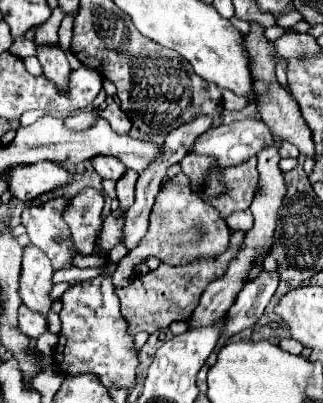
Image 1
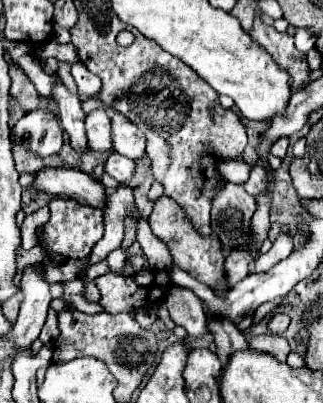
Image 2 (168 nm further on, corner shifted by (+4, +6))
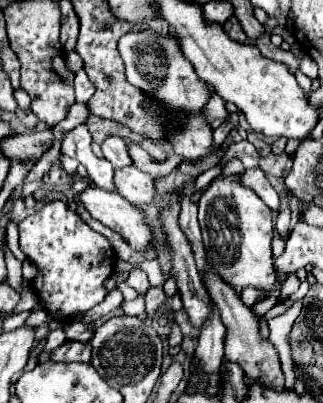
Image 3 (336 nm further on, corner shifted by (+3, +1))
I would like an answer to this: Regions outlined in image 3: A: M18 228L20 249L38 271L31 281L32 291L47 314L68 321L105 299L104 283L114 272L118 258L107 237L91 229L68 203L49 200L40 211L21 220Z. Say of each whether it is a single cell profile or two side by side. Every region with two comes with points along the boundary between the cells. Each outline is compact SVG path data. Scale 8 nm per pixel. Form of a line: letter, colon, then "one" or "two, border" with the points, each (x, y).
A: one

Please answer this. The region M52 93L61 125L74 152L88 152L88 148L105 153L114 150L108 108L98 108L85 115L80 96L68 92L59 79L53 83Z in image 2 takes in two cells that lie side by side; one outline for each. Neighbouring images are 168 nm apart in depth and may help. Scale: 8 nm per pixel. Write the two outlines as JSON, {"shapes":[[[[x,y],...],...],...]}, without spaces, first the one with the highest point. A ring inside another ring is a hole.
{"shapes":[[[[61,80],[53,83],[52,98],[60,113],[61,125],[68,134],[68,142],[74,152],[88,152],[88,137],[85,130],[86,115],[80,96],[66,90]]],[[[98,108],[86,115],[85,130],[88,147],[98,152],[114,150],[111,130],[111,117],[108,108]]]]}

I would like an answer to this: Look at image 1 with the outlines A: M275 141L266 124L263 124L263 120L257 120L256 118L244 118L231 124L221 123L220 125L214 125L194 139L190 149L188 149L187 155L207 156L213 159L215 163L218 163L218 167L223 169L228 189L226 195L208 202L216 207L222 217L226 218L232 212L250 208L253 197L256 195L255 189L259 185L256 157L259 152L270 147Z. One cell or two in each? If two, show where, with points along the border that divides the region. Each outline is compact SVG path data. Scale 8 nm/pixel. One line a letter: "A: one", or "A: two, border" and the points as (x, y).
A: two, border (255, 158), (249, 158), (243, 163), (226, 166), (223, 169)

